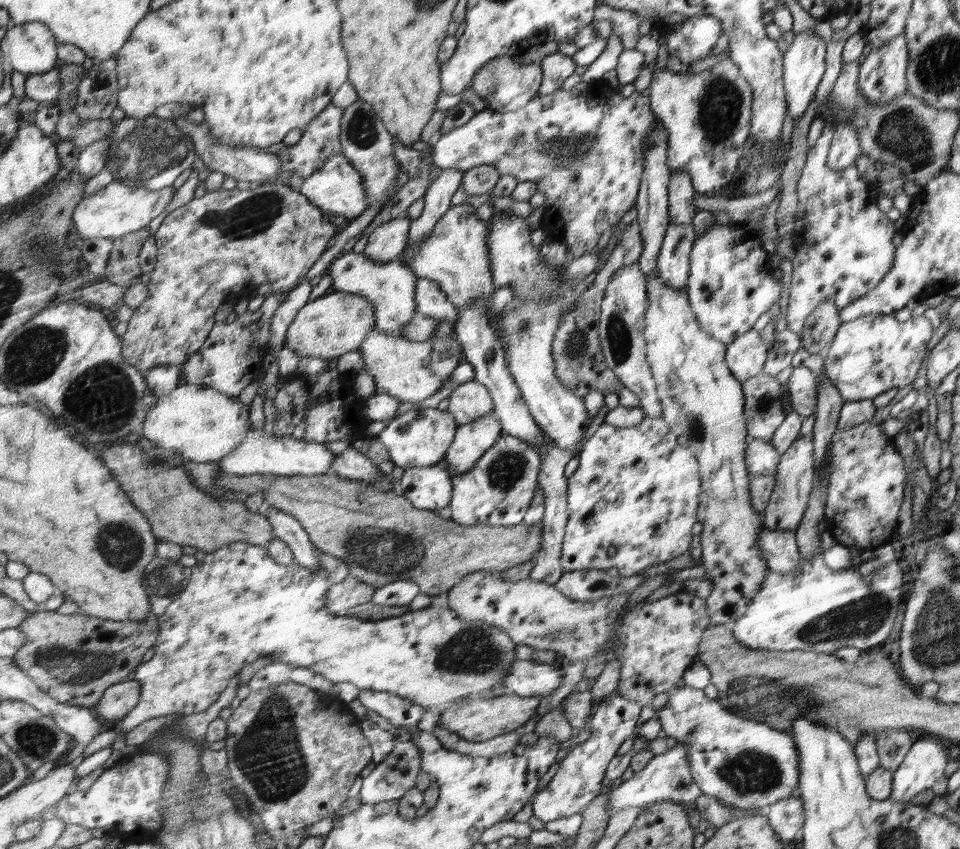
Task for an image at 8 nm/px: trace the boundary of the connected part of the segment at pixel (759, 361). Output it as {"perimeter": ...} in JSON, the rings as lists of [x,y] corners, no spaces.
{"perimeter":[[[754,330],[739,336],[733,343],[727,345],[726,360],[733,375],[744,382],[761,373],[766,362],[766,352],[768,352],[768,343],[764,344],[758,332]]]}

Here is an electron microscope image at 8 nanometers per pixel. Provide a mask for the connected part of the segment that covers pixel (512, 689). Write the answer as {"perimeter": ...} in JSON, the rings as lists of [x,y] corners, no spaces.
{"perimeter":[[[514,661],[504,677],[504,694],[518,696],[548,696],[558,688],[564,674],[563,665],[536,664],[532,661]]]}

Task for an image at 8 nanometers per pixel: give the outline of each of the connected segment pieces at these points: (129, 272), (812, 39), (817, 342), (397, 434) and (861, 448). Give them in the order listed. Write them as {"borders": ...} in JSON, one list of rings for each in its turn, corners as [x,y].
{"borders":[[[[150,227],[115,240],[106,272],[108,281],[120,285],[132,285],[137,282],[141,276],[140,254],[148,236],[150,236]]],[[[810,31],[794,35],[794,41],[783,54],[783,86],[787,103],[788,116],[798,123],[798,119],[806,112],[812,99],[815,98],[818,86],[825,72],[825,57],[827,46],[822,38]]],[[[825,300],[815,308],[802,328],[802,348],[810,354],[824,355],[841,324],[839,308],[831,300]]],[[[443,407],[417,408],[394,417],[384,430],[376,436],[389,452],[388,456],[400,468],[422,468],[444,461],[457,432],[453,414]]],[[[872,420],[863,422],[862,424],[857,424],[852,426],[852,428],[847,428],[846,430],[838,429],[831,438],[831,457],[829,458],[829,483],[827,488],[827,499],[825,502],[825,515],[824,522],[827,526],[827,531],[829,531],[836,543],[841,544],[845,548],[852,550],[853,552],[864,553],[864,550],[875,550],[878,549],[880,544],[888,544],[888,542],[893,541],[893,537],[896,533],[896,528],[898,528],[898,512],[900,512],[900,496],[904,500],[904,482],[906,482],[906,470],[904,470],[904,460],[902,456],[898,454],[898,450],[894,448],[892,444],[892,438],[887,436],[884,431],[882,431],[881,424],[877,425],[873,423]]]]}

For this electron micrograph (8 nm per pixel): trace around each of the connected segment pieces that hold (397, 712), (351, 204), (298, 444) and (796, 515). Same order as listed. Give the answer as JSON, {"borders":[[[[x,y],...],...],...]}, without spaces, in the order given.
{"borders":[[[[360,689],[357,699],[370,711],[377,712],[392,725],[416,727],[422,714],[426,712],[423,706],[414,704],[408,698],[402,698],[386,691]]],[[[343,153],[327,158],[321,167],[314,171],[311,178],[302,184],[299,192],[309,197],[318,208],[323,208],[328,214],[334,214],[336,218],[345,220],[346,223],[352,222],[362,211],[369,208],[365,178],[349,163]]],[[[254,429],[247,434],[245,442],[238,450],[220,460],[219,466],[232,475],[310,476],[330,472],[334,458],[326,445],[298,440],[291,436],[274,436],[265,430]]],[[[798,437],[788,451],[781,454],[781,462],[777,464],[776,486],[772,498],[763,512],[763,524],[768,531],[795,532],[805,513],[813,482],[815,480],[813,441]]]]}

